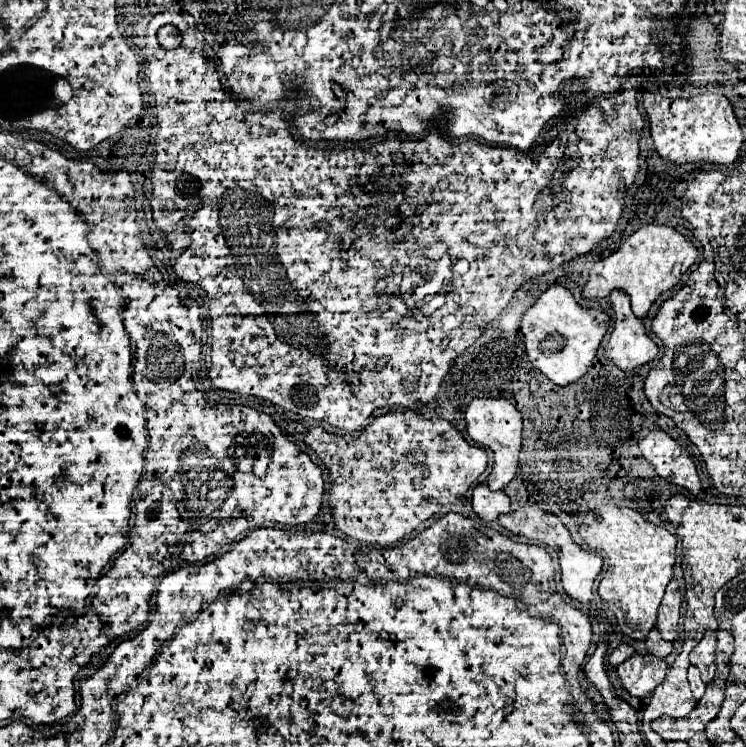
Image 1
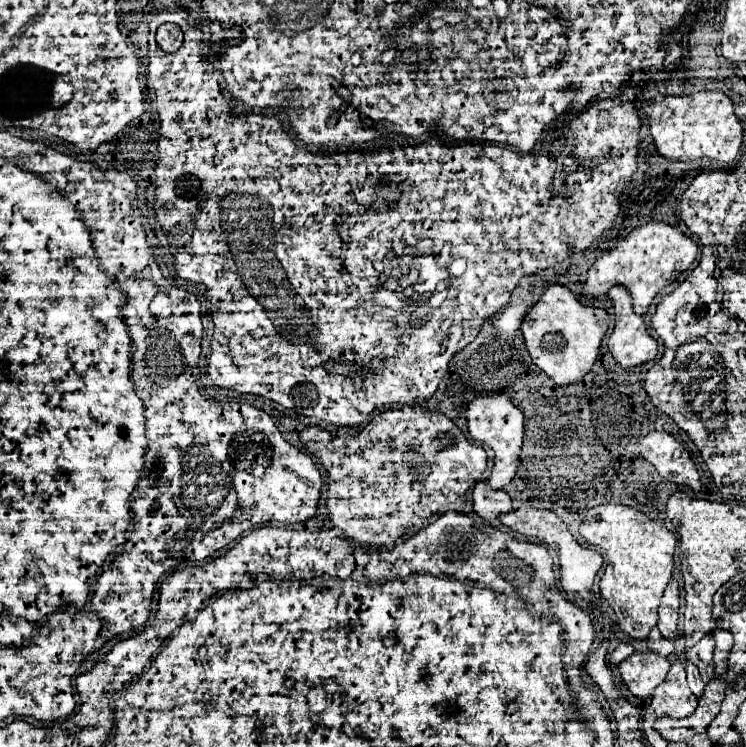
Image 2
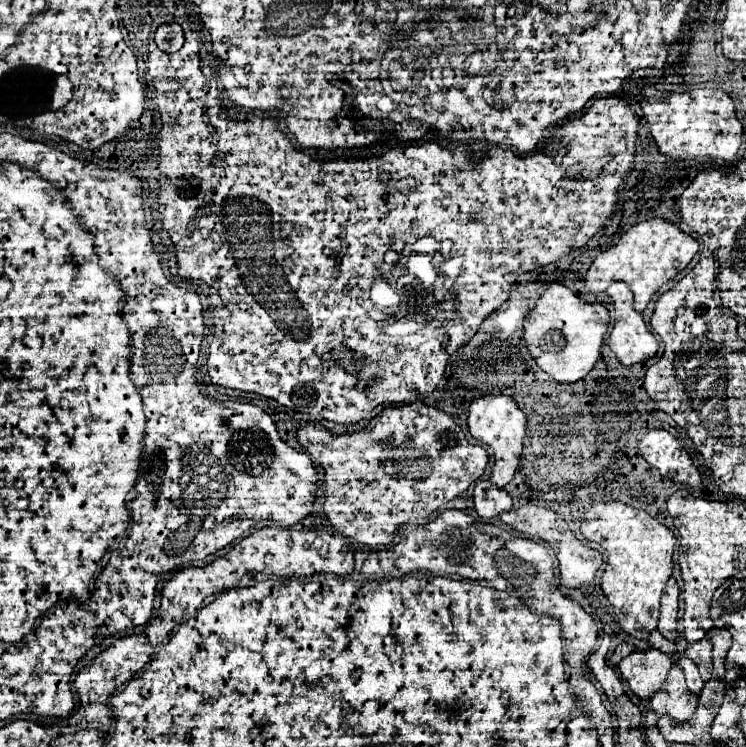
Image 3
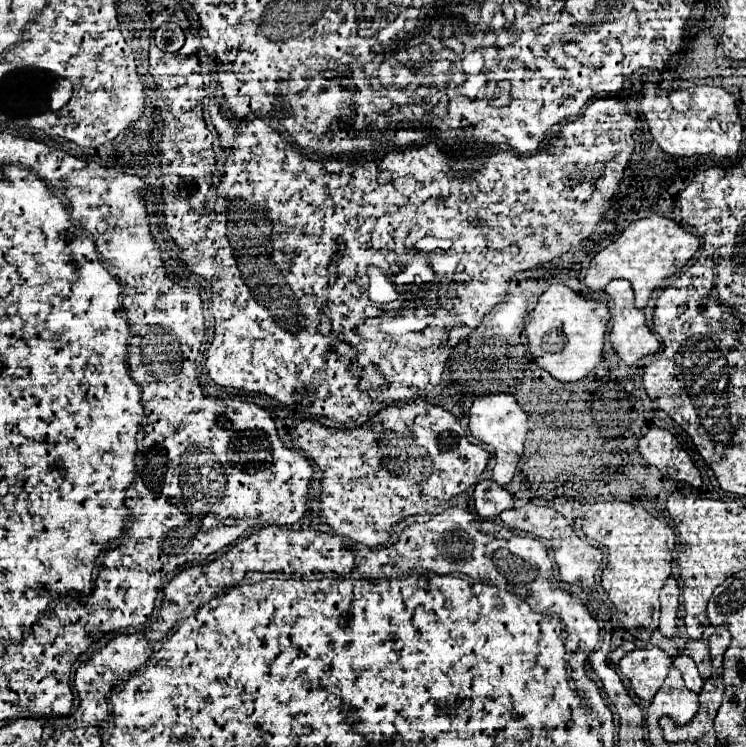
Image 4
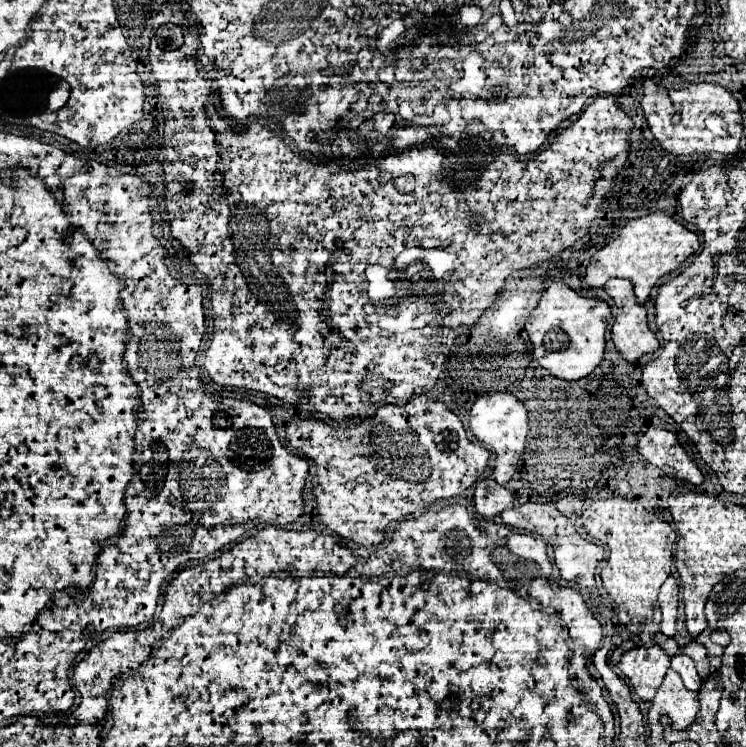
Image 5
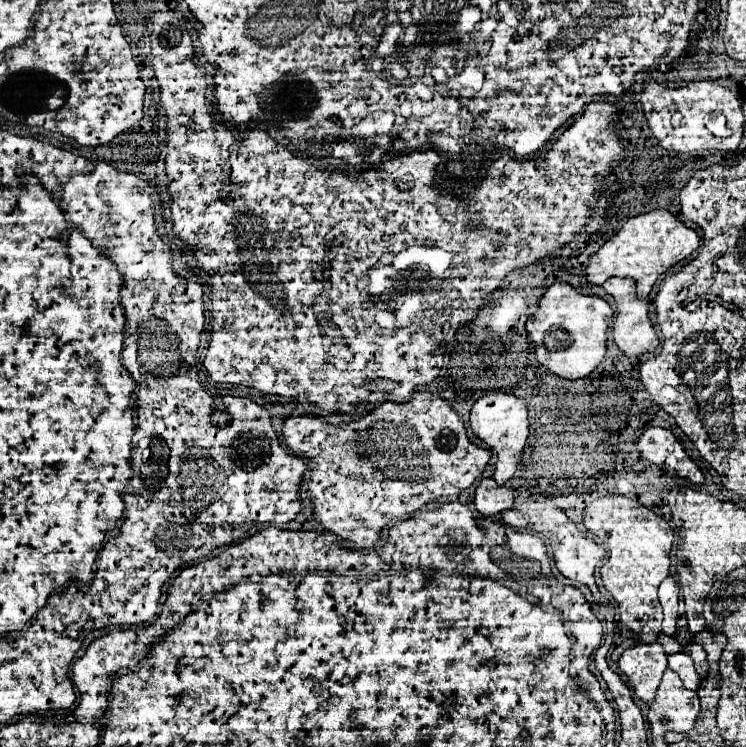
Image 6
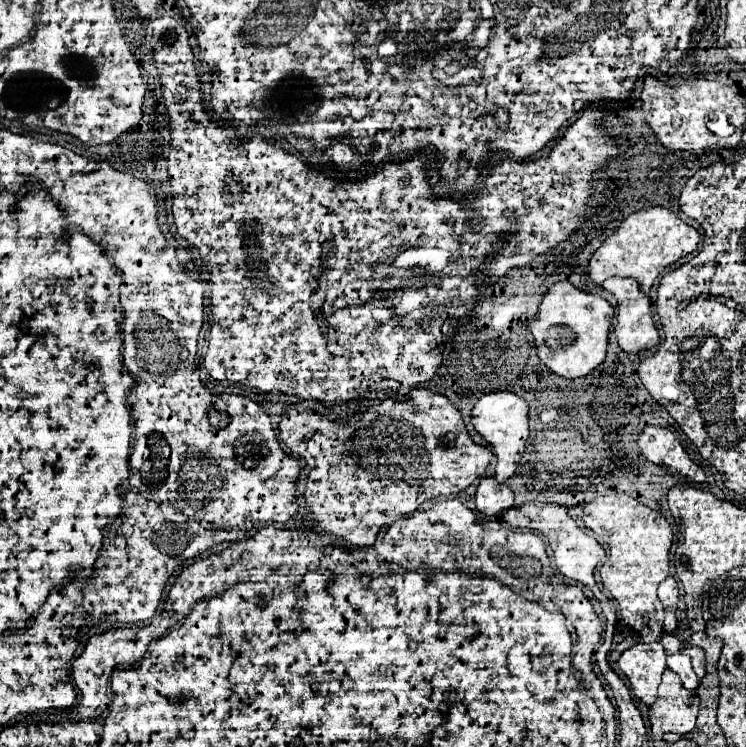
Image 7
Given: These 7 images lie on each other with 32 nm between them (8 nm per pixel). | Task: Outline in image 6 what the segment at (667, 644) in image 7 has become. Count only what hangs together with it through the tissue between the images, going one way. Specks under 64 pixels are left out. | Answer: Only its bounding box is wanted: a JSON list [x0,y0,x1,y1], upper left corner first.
[656,634,682,654]

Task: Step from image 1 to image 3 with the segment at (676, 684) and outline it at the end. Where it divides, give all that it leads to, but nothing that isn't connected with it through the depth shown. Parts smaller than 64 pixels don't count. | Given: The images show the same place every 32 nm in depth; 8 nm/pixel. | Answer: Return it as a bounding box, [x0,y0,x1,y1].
[648,666,698,722]

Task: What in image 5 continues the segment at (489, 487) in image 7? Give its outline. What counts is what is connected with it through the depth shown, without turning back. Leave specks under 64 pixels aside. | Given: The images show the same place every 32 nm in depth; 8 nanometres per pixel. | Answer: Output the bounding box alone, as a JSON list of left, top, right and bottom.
[474,480,514,518]

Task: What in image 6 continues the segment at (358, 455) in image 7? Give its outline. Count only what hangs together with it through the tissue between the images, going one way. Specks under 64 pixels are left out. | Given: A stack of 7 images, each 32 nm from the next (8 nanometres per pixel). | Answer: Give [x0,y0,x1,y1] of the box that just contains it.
[284,392,490,546]

